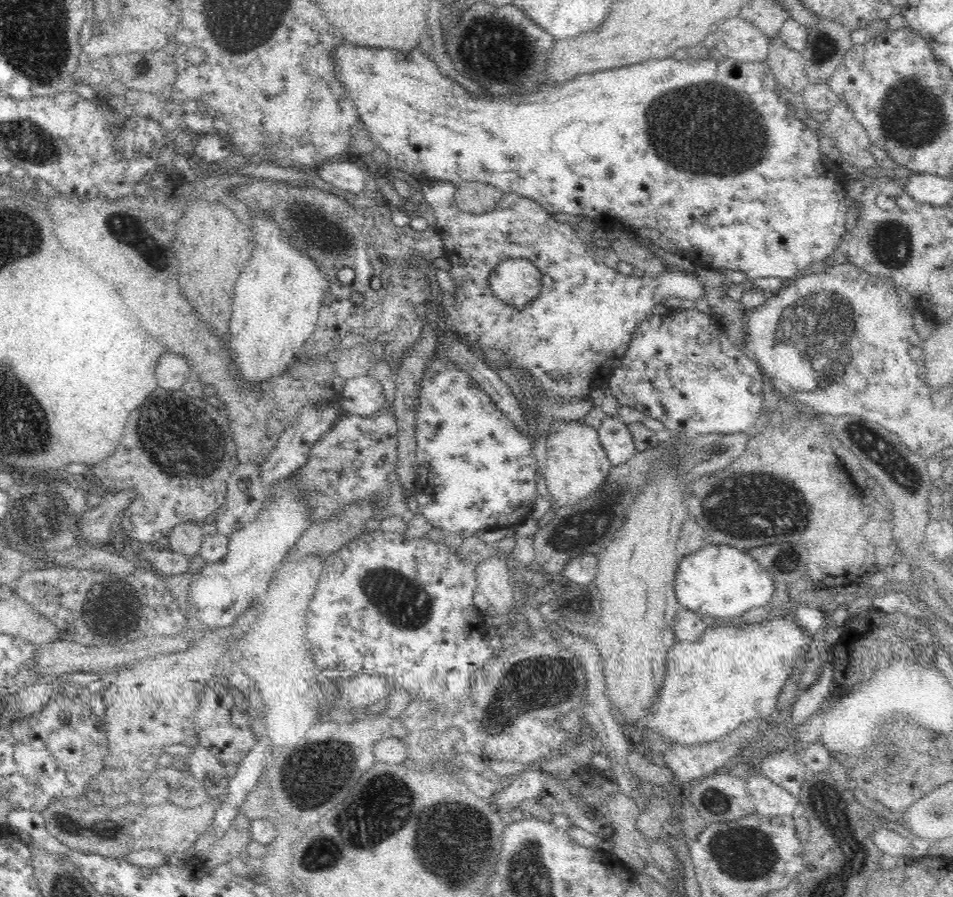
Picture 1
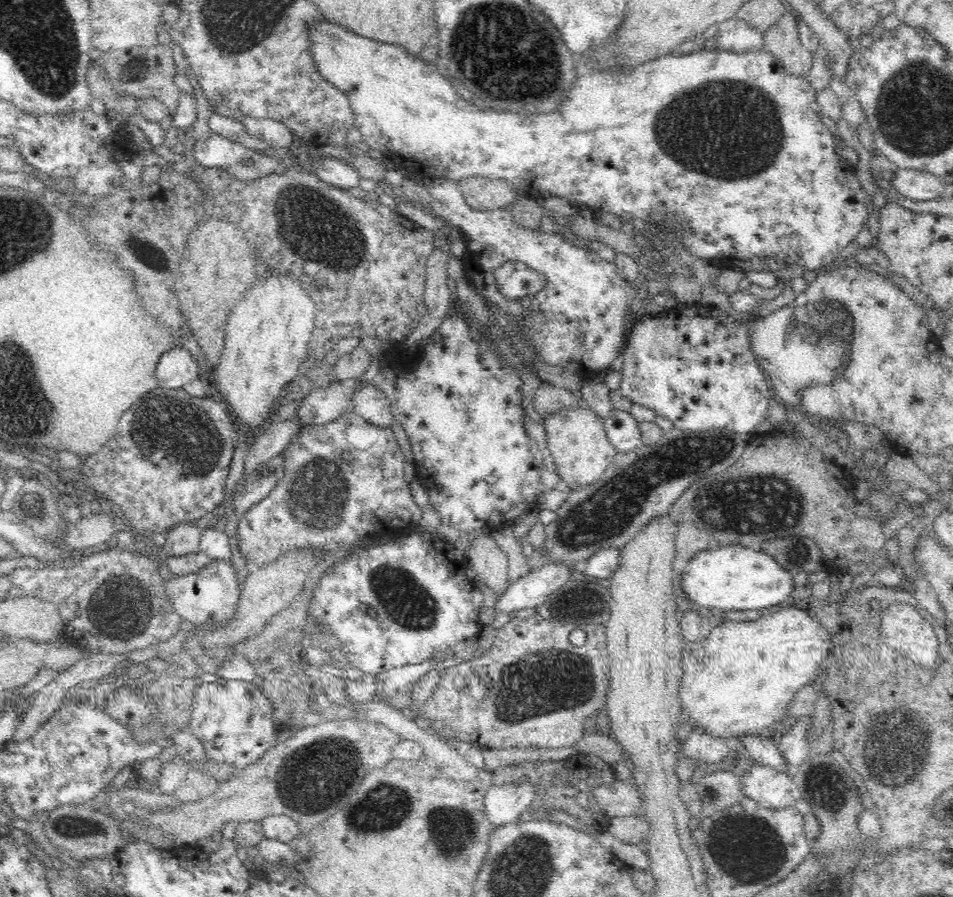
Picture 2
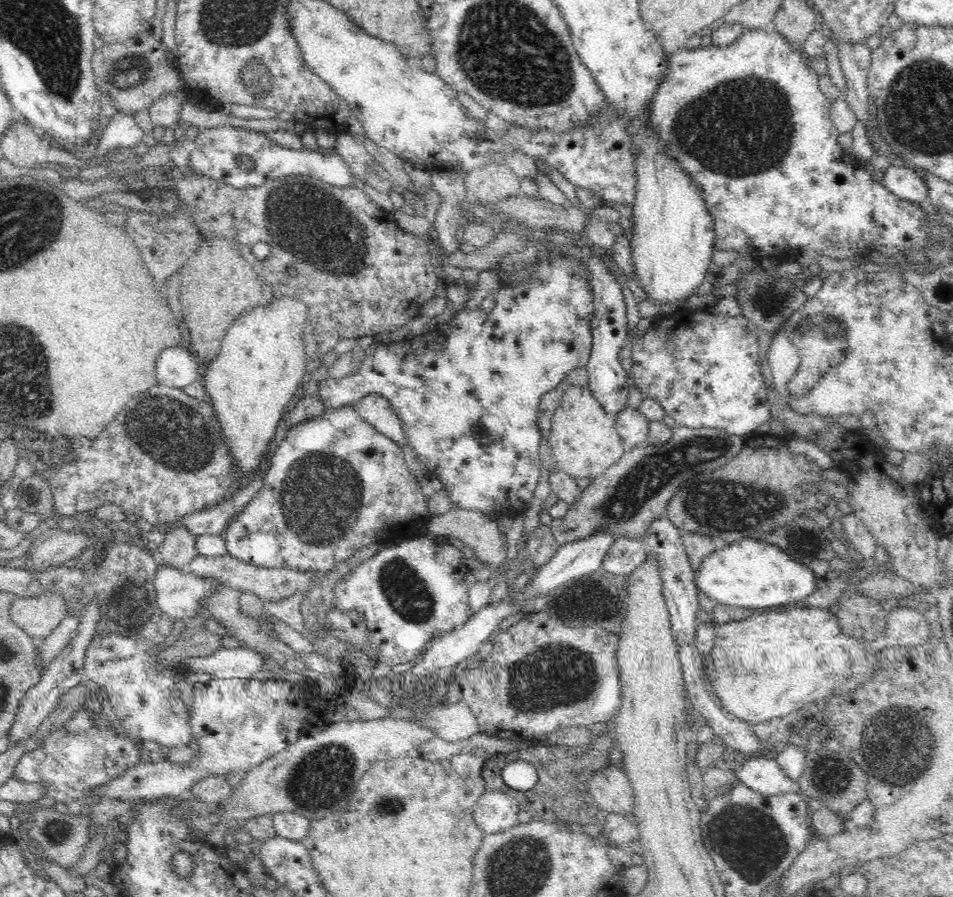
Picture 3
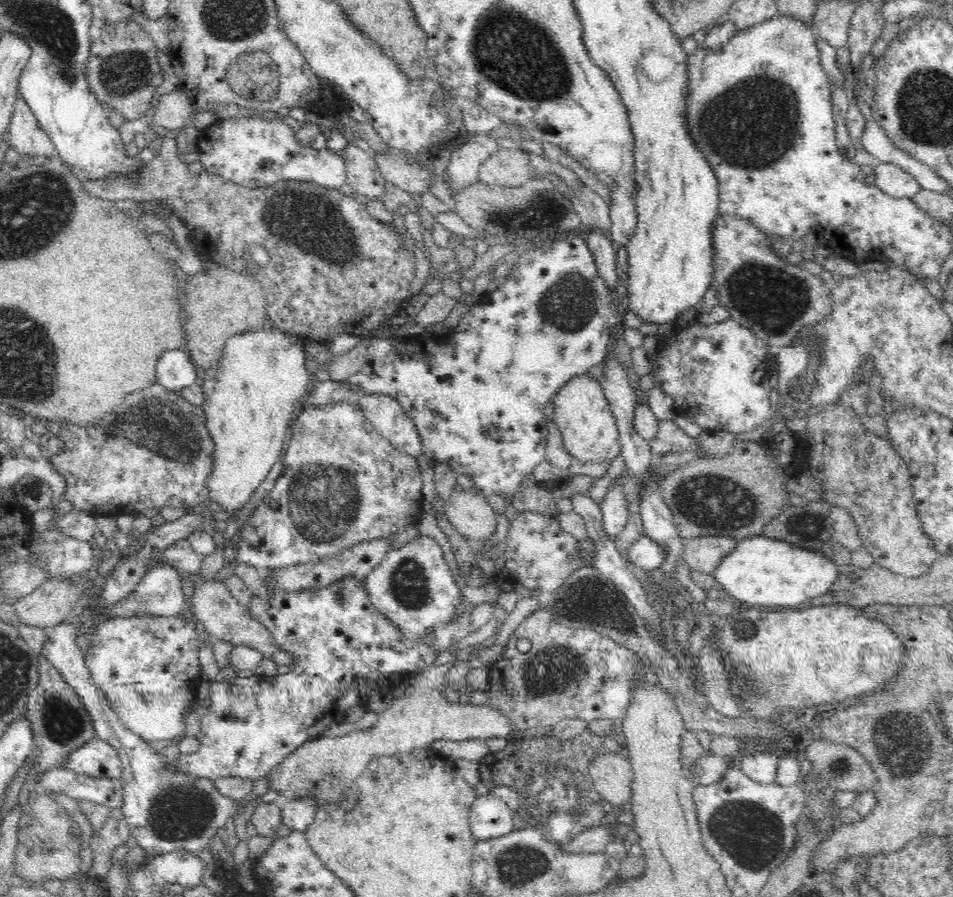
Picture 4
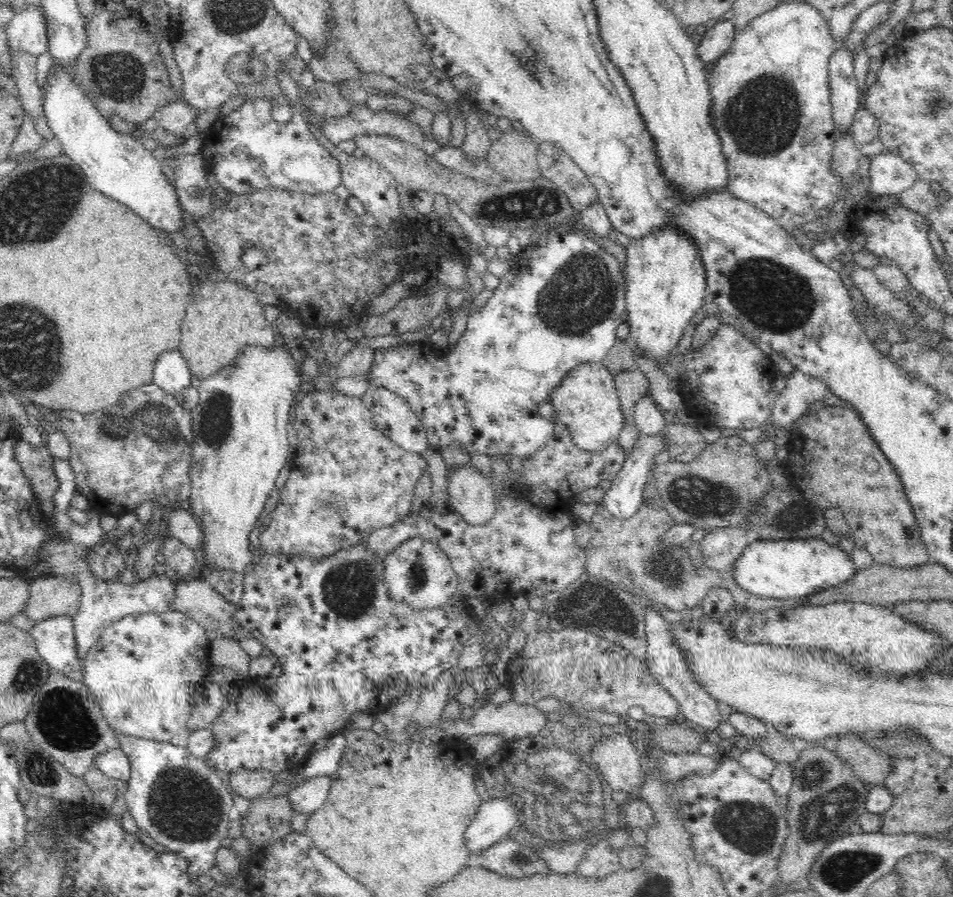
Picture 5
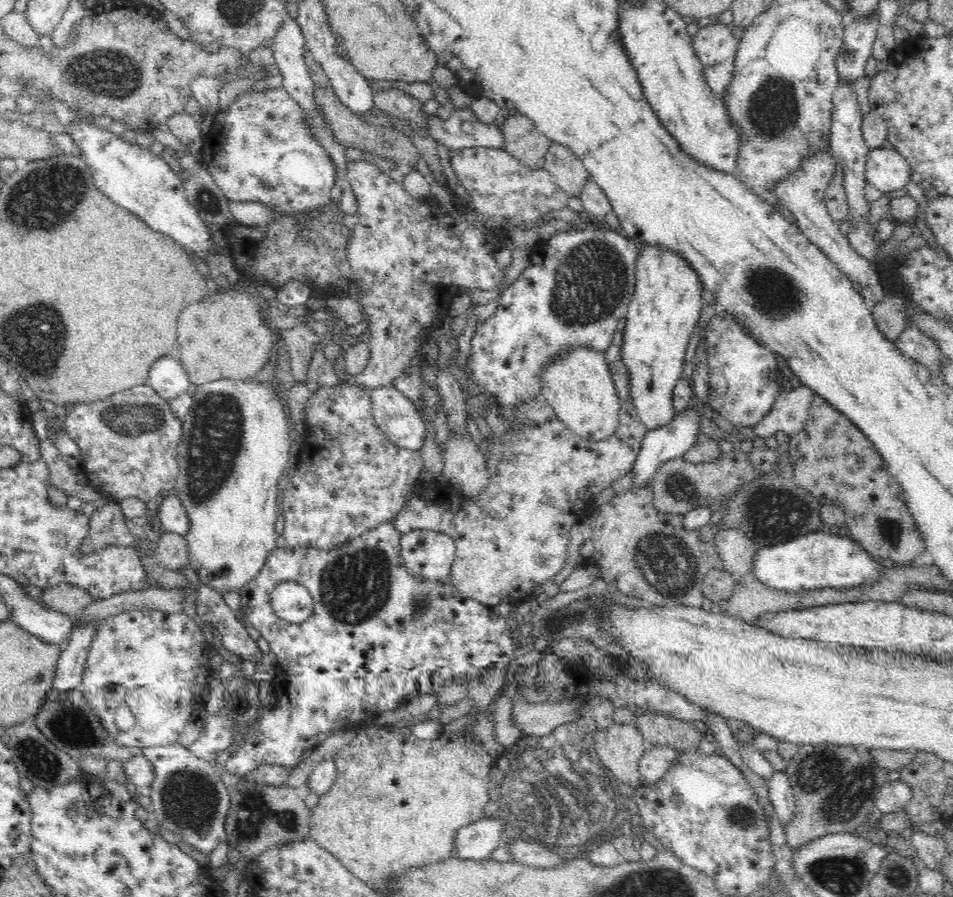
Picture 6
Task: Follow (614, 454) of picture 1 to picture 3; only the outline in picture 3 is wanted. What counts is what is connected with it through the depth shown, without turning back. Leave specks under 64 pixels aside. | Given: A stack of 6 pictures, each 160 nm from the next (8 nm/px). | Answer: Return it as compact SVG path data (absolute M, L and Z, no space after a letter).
M628 406L615 417L615 429L627 448L637 447L647 440L649 422L638 409Z

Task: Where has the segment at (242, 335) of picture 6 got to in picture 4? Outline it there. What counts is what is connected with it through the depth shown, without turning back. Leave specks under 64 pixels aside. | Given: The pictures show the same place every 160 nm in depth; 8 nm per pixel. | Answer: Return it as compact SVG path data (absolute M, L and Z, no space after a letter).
M199 251L197 255L204 261L204 270L190 276L184 284L184 310L188 312L184 322L188 334L186 350L196 368L208 370L222 356L226 338L242 331L248 332L248 328L262 329L267 318L267 300L262 290L264 284L256 279L255 274L247 270L238 274L234 269L214 262L204 252Z

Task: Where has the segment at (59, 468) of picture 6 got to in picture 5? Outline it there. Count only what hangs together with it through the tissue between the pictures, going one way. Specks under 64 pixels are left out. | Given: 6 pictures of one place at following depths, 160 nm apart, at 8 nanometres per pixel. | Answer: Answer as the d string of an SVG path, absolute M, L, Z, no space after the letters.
M21 438L14 445L15 459L32 484L38 501L48 500L57 494L60 483L54 474L53 458L47 447L32 445Z

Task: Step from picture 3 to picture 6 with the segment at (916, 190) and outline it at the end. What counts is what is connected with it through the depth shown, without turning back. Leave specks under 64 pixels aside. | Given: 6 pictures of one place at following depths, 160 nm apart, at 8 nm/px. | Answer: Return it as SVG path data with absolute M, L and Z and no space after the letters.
M882 147L870 150L865 164L865 177L878 191L888 193L904 188L915 177L911 164L898 151Z

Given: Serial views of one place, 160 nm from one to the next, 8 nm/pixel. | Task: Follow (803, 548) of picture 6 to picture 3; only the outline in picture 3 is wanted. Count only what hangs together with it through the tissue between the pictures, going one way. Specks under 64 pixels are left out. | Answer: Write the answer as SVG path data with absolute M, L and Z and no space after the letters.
M742 540L728 548L712 552L697 570L695 585L715 604L736 605L740 608L766 608L804 600L816 589L816 575L794 562L780 548L756 540Z

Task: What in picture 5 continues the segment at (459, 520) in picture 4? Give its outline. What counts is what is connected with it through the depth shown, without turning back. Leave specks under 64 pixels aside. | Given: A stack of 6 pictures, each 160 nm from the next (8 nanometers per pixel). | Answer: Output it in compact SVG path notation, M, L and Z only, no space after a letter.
M471 465L447 474L450 510L475 526L485 526L495 516L497 500L491 482Z

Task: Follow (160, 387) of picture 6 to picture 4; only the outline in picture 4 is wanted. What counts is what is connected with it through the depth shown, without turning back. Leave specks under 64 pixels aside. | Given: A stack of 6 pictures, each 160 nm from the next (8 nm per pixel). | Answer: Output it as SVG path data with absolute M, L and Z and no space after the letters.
M170 350L160 356L156 378L168 390L180 392L196 382L196 371L186 350Z

